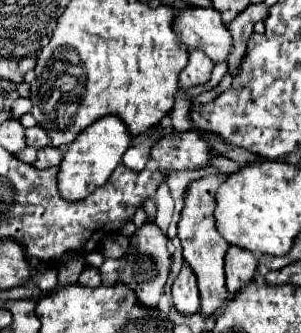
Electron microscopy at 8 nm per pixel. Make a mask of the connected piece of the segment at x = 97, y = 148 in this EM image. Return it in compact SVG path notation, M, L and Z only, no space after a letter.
M103 116L89 128L85 128L75 142L71 142L61 160L59 172L59 192L65 200L81 200L99 188L111 172L121 164L125 150L131 146L131 134L119 116Z

